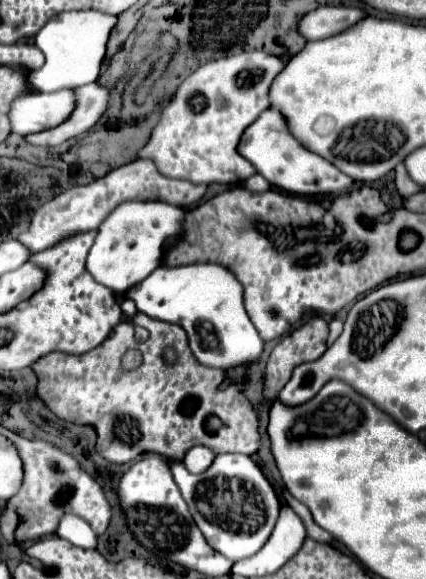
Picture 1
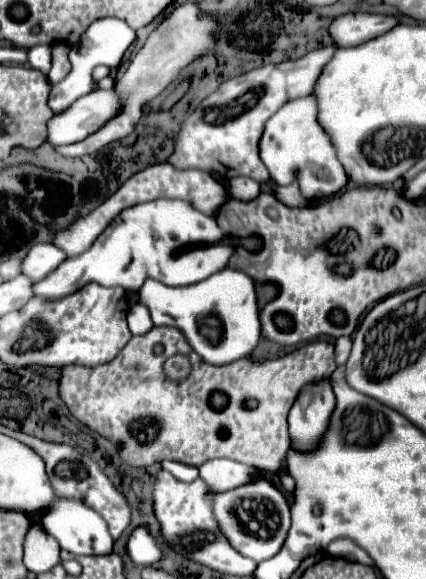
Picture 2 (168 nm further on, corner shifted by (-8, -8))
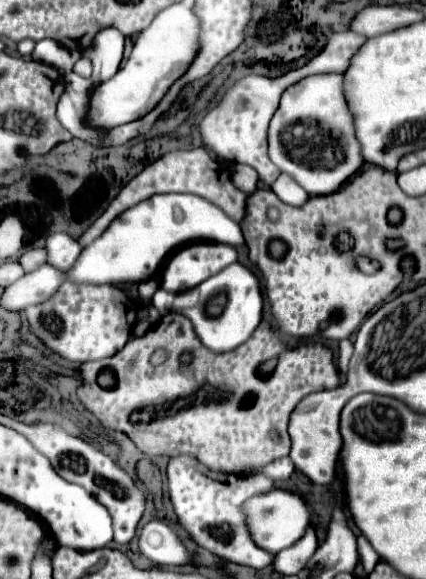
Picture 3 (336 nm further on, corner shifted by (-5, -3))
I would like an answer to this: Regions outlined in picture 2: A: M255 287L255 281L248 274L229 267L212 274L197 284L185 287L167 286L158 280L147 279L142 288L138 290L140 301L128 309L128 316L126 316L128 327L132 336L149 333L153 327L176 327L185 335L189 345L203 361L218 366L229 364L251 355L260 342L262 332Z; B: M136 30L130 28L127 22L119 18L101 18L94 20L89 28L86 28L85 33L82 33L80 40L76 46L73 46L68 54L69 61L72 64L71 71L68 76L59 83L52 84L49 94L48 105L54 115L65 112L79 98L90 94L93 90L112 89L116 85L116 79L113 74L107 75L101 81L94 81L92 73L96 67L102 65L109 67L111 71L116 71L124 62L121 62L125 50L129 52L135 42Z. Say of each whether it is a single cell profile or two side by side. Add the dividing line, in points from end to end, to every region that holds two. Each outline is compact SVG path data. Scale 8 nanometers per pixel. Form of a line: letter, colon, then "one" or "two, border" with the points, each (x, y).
A: two, border (139, 301), (148, 309), (154, 326)
B: one

